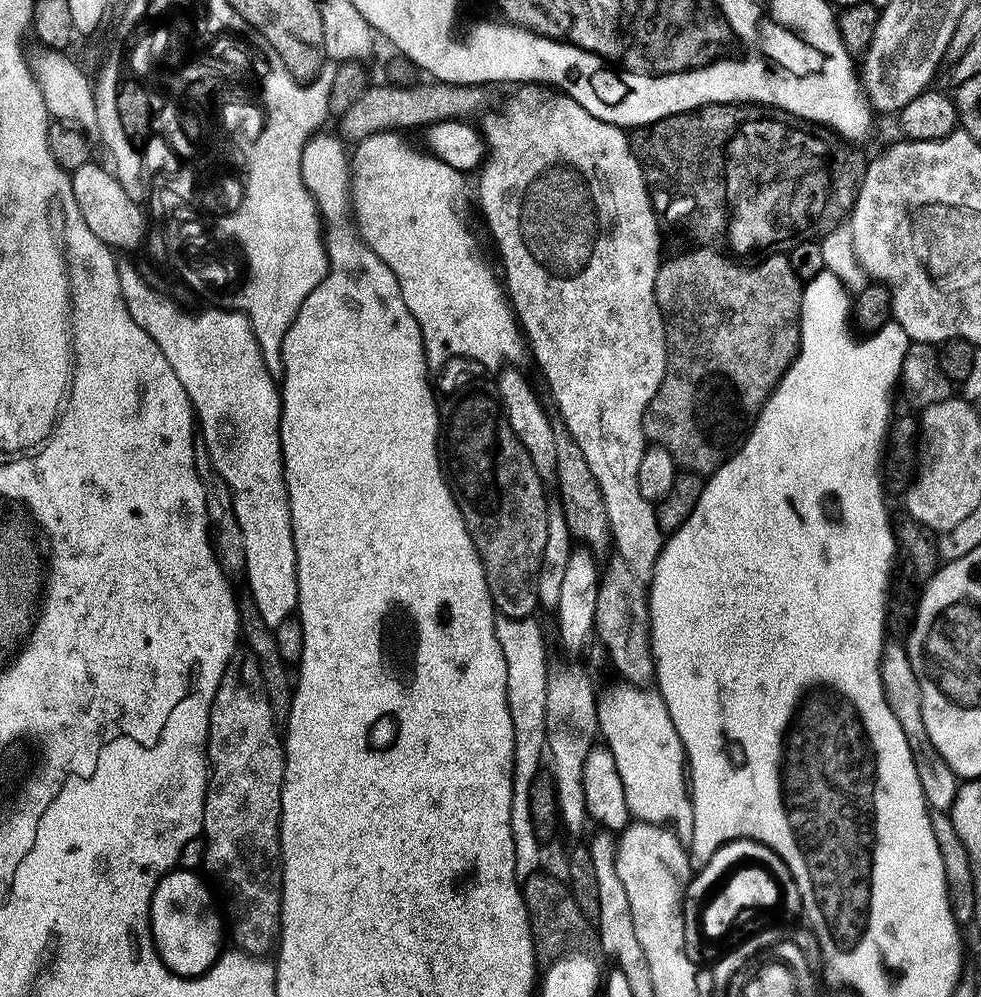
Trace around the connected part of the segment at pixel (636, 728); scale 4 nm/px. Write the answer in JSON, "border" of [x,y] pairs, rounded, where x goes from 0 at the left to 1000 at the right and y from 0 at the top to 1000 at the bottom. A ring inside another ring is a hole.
{"border":[[[629,685],[611,695],[608,721],[611,737],[629,765],[638,804],[642,808],[669,806],[671,817],[683,818],[684,827],[704,837],[708,820],[703,786],[699,781],[699,759],[691,732],[687,732],[687,724],[683,724],[679,704],[672,693],[664,689]]]}

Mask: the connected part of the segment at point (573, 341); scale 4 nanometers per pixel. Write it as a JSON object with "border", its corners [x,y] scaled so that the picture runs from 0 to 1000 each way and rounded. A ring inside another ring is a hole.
{"border":[[[531,83],[523,87],[514,100],[508,112],[492,113],[493,128],[491,135],[495,145],[495,156],[489,177],[489,213],[497,224],[497,231],[510,252],[510,265],[514,268],[512,281],[516,286],[516,296],[526,314],[527,322],[532,330],[532,336],[540,350],[540,357],[546,360],[559,389],[563,392],[562,404],[571,412],[575,426],[581,431],[590,450],[596,455],[597,463],[604,472],[613,491],[614,502],[618,508],[618,518],[621,521],[621,532],[624,534],[624,546],[629,559],[637,562],[638,567],[651,580],[664,579],[667,568],[677,551],[678,535],[673,533],[669,523],[669,512],[666,503],[654,499],[650,492],[650,463],[654,463],[654,455],[659,448],[656,440],[656,413],[662,403],[667,399],[671,387],[677,378],[679,363],[681,362],[681,348],[677,334],[677,320],[673,308],[669,305],[667,295],[667,279],[671,275],[675,264],[673,257],[673,229],[671,218],[665,209],[661,198],[661,188],[656,182],[654,171],[644,153],[642,136],[635,128],[626,124],[619,124],[606,114],[601,114],[585,98],[576,96],[574,92],[557,84]]]}

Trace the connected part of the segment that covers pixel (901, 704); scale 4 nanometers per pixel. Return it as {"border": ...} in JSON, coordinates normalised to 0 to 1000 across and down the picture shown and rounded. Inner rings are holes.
{"border":[[[906,641],[902,645],[901,655],[897,661],[897,675],[901,695],[907,704],[907,712],[911,712],[911,720],[915,720],[915,728],[919,728],[919,736],[924,736],[924,742],[928,745],[933,771],[940,786],[942,802],[951,813],[967,813],[979,784],[948,744],[948,735],[944,732],[943,721],[940,720],[940,696],[936,692],[936,682],[932,680],[925,649],[918,643],[916,646],[915,643]]]}

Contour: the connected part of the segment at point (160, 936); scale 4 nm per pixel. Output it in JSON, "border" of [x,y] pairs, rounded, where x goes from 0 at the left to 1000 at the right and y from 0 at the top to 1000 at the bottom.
{"border":[[[176,873],[163,882],[155,898],[149,925],[155,931],[155,943],[164,965],[177,978],[195,981],[208,978],[223,961],[226,919],[217,892],[211,886],[208,888],[198,876],[183,874]]]}

